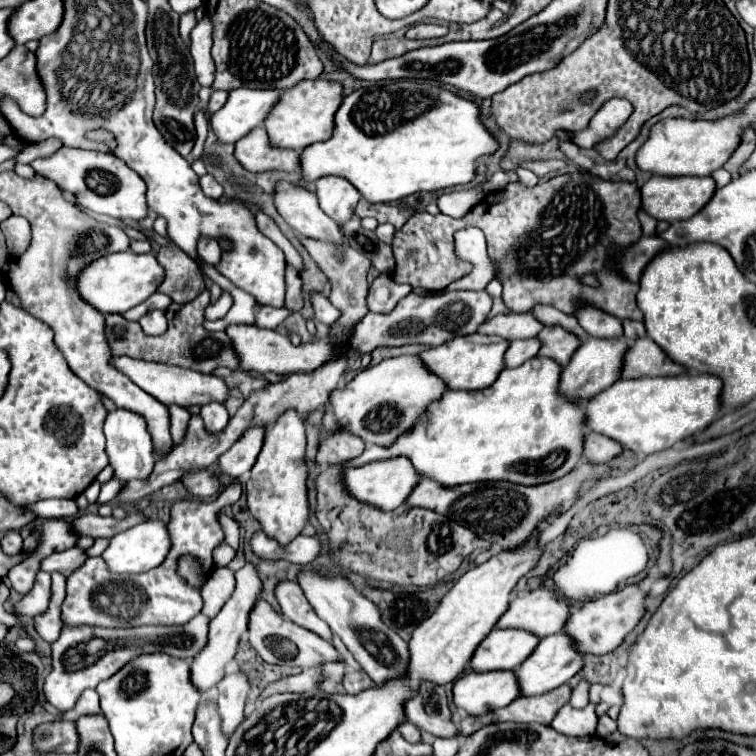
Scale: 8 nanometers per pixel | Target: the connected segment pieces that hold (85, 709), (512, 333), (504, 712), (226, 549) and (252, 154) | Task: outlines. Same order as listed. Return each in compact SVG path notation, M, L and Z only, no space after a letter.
M85 690L81 694L81 698L77 700L75 708L65 712L63 714L63 720L79 720L81 716L89 716L89 714L101 714L101 708L99 708L99 696L95 690Z
M509 312L509 314L497 314L493 318L487 318L477 332L481 334L497 334L509 340L517 340L517 338L533 338L541 332L543 324L533 318L531 314L517 314L517 312Z
M565 684L565 686L559 686L557 690L549 690L549 694L521 696L513 704L509 704L505 708L497 708L497 710L493 710L489 714L483 714L483 716L477 716L477 718L465 716L461 720L461 734L471 736L473 732L483 728L485 724L493 724L493 722L551 724L551 720L559 712L559 708L569 702L571 692L573 692L571 686Z
M225 542L215 550L215 566L227 566L235 556L235 550Z
M263 126L251 130L235 144L235 158L251 172L265 172L269 168L295 172L299 168L299 152L271 146Z

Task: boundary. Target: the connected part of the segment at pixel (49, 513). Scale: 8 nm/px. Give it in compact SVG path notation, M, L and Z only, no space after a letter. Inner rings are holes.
M41 500L29 506L39 518L73 518L79 514L75 500Z

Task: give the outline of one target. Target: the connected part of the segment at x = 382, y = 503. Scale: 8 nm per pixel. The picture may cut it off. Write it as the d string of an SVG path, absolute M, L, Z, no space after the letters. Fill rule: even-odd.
M405 456L369 462L361 468L347 468L347 470L343 470L343 474L345 474L343 480L345 480L349 494L353 494L357 500L369 502L381 510L395 510L401 504L405 504L405 498L409 498L409 494L413 492L413 486L417 486L417 482L421 480L421 474L417 474L417 470L413 470L413 464Z

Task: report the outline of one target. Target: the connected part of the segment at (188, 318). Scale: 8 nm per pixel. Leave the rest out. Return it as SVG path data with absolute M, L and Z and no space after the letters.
M203 290L193 302L187 304L172 303L167 312L169 316L169 330L163 336L147 336L139 322L129 322L121 314L107 314L105 316L105 332L109 346L115 356L129 356L147 362L163 362L169 366L181 366L189 370L197 370L203 374L211 374L219 366L227 366L233 372L241 372L237 366L237 354L233 344L227 340L223 344L223 352L227 356L217 356L217 332L203 330L203 310L209 304L209 290Z

